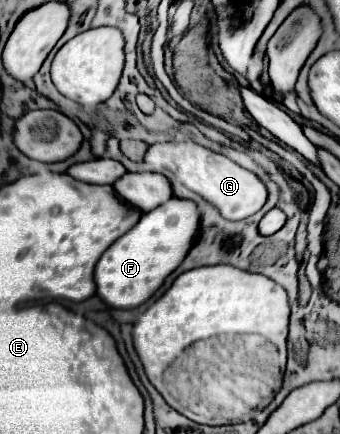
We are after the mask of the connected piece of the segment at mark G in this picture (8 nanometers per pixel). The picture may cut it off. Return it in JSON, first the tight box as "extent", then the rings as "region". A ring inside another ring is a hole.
{"extent":[145,142,267,220],"region":[[[171,142],[169,146],[153,144],[153,146],[149,146],[149,150],[145,154],[145,164],[149,164],[149,166],[167,164],[167,168],[169,168],[165,172],[167,176],[177,178],[185,188],[189,188],[191,192],[195,192],[203,200],[207,200],[211,206],[215,206],[225,220],[245,220],[251,214],[255,214],[257,210],[261,210],[261,206],[267,200],[267,190],[255,174],[247,172],[245,168],[237,166],[229,158],[215,154],[195,142]]]}

